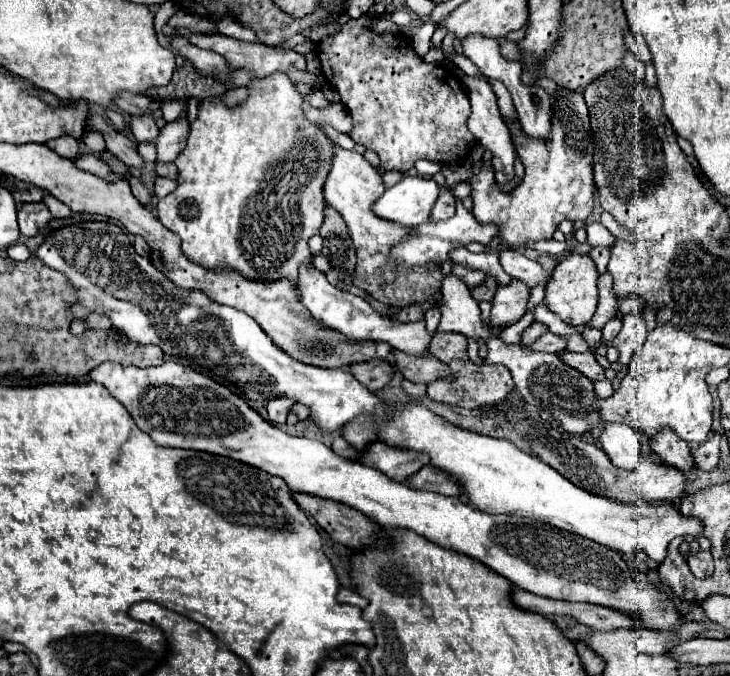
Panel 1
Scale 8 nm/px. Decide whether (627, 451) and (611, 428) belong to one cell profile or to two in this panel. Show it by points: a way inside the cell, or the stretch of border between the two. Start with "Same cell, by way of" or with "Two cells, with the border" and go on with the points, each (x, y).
Same cell, by way of (623, 440)

